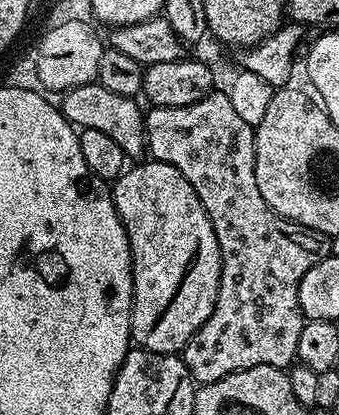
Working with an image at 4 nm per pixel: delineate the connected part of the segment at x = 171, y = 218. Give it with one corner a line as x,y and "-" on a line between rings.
152,158
134,164
111,184
133,259
131,340
149,352
177,354
215,310
221,281
219,242
199,194
175,166

